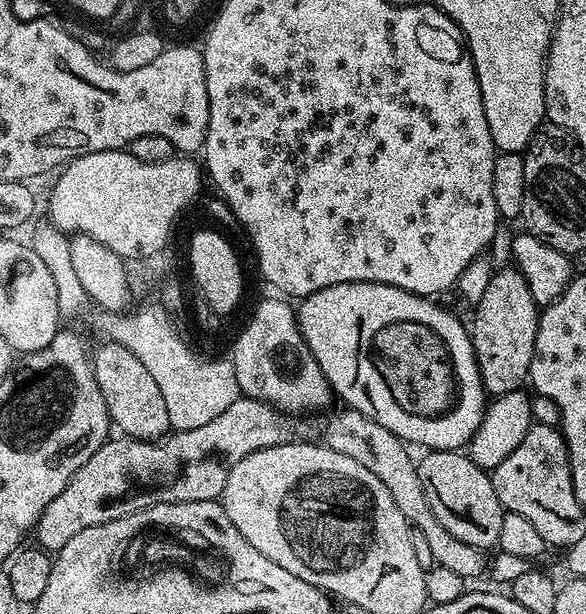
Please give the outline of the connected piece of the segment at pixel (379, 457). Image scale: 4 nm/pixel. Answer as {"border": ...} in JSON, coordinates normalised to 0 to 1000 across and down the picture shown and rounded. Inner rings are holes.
{"border":[[[411,647],[404,653],[398,653],[398,660],[391,660],[391,666],[384,666],[384,673],[370,673],[370,679],[363,679],[363,686],[357,686],[357,692],[336,692],[336,699],[323,699],[321,702],[299,702],[278,710],[276,715],[218,715],[215,712],[184,713],[181,721],[171,725],[166,738],[159,738],[159,744],[152,744],[152,751],[145,751],[145,757],[138,757],[138,764],[131,764],[131,770],[125,770],[125,777],[118,783],[118,790],[111,790],[111,796],[104,796],[104,803],[97,803],[97,809],[90,809],[90,816],[84,816],[84,822],[67,844],[56,863],[58,876],[65,889],[72,891],[82,901],[97,901],[118,883],[123,875],[131,875],[131,868],[138,868],[138,862],[152,862],[159,855],[172,855],[179,849],[193,849],[208,839],[218,839],[229,832],[237,832],[242,826],[253,826],[263,819],[307,819],[309,816],[357,816],[358,813],[372,814],[379,808],[384,796],[384,783],[391,777],[391,770],[398,764],[398,757],[404,757],[404,751],[411,744],[418,744],[425,738],[439,731],[452,731],[466,725],[486,725],[488,721],[543,721],[553,728],[568,731],[575,738],[589,738],[589,744],[602,744],[602,751],[609,751],[609,757],[623,757],[623,764],[630,764],[630,770],[637,770],[637,777],[643,777],[643,783],[650,783],[650,790],[657,790],[657,796],[664,796],[664,809],[671,809],[672,819],[677,821],[677,829],[684,829],[684,836],[695,844],[695,850],[703,858],[718,862],[718,870],[725,873],[725,881],[732,888],[732,901],[742,917],[759,920],[759,927],[766,927],[771,933],[780,933],[780,940],[787,940],[792,946],[804,946],[809,936],[826,935],[828,925],[833,922],[834,910],[828,902],[826,893],[809,891],[807,888],[794,888],[794,881],[780,881],[780,875],[773,875],[773,868],[766,868],[766,862],[759,862],[753,855],[753,849],[746,849],[746,842],[739,842],[739,836],[732,829],[732,816],[725,816],[725,796],[718,796],[718,777],[715,775],[715,764],[710,749],[701,748],[696,723],[688,717],[677,713],[664,699],[657,699],[657,692],[650,692],[643,686],[637,686],[637,679],[630,679],[614,669],[602,669],[597,666],[584,666],[585,669],[572,669],[573,666],[560,668],[556,673],[543,674],[536,679],[512,679],[503,673],[485,673],[461,663],[457,656],[447,656],[442,650],[423,650]]]}

